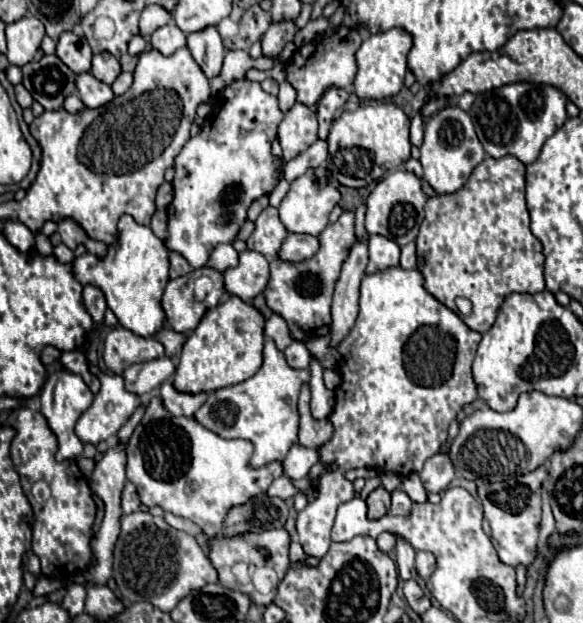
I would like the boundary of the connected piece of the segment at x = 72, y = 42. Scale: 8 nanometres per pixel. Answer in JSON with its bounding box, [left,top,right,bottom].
[55,32,91,74]

